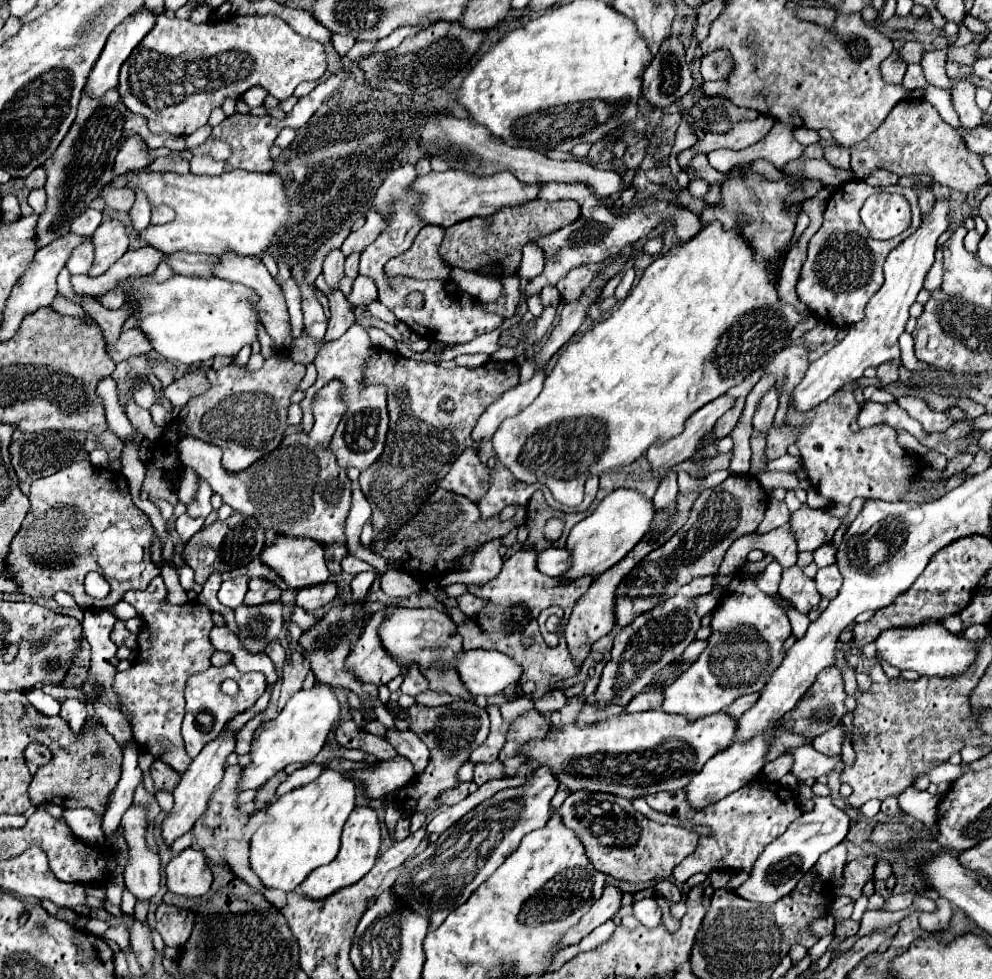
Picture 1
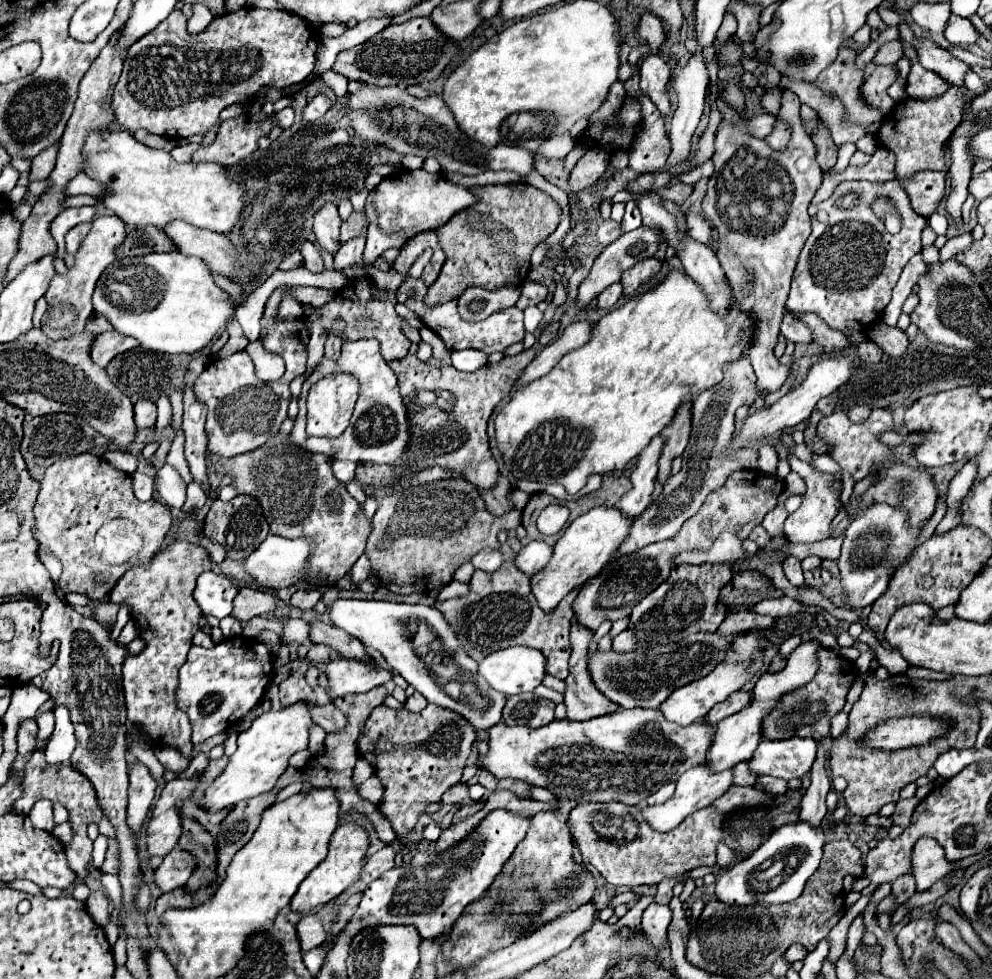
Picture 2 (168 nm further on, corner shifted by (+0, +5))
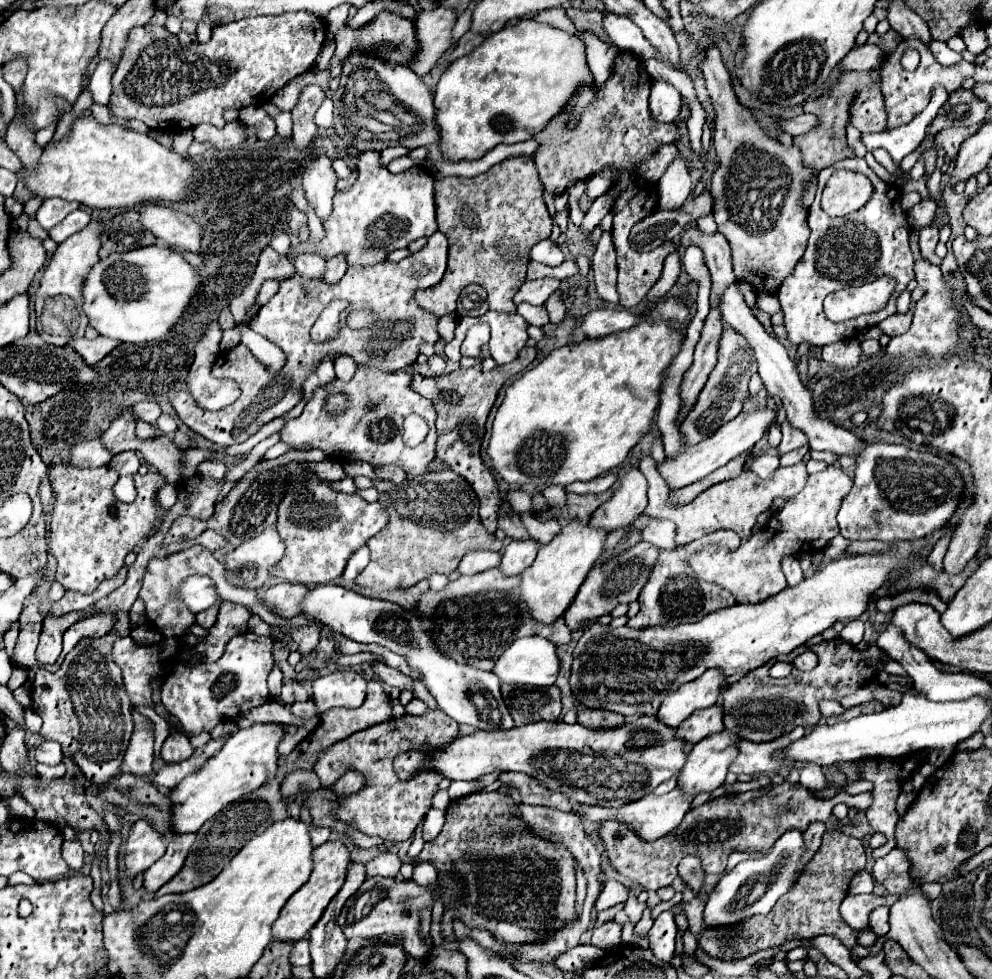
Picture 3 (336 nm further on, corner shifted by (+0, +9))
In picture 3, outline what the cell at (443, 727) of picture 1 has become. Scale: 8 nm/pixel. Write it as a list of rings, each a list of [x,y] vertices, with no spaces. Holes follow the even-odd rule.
[[[428,710],[428,714],[422,718],[408,714],[402,718],[390,718],[388,722],[354,732],[348,738],[332,744],[332,748],[320,752],[314,764],[314,772],[320,776],[322,786],[330,788],[344,776],[344,772],[358,770],[364,776],[364,788],[354,794],[338,796],[340,806],[336,810],[336,818],[356,826],[360,832],[368,836],[380,836],[386,842],[404,842],[414,836],[426,812],[432,808],[432,796],[438,792],[438,782],[442,780],[442,776],[430,770],[422,770],[412,780],[400,782],[394,774],[392,762],[398,754],[416,750],[426,742],[442,746],[454,740],[456,736],[458,724],[452,718],[444,716],[444,712],[440,710]]]

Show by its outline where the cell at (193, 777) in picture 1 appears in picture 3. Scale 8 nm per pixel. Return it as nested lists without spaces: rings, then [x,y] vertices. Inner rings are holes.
[[[138,820],[132,828],[130,828],[130,834],[128,834],[128,840],[126,840],[126,854],[124,854],[124,872],[128,878],[136,878],[140,872],[146,872],[162,854],[166,852],[166,842],[162,838],[160,832],[156,832],[146,820]]]

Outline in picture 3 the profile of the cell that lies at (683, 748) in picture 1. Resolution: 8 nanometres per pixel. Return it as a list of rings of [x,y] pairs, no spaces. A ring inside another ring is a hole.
[[[638,716],[628,720],[620,728],[612,730],[590,730],[582,724],[566,724],[566,722],[534,722],[512,730],[478,730],[474,734],[456,736],[456,740],[444,744],[442,748],[424,744],[418,750],[400,754],[394,760],[394,772],[400,780],[410,780],[418,772],[432,770],[442,774],[448,780],[478,780],[484,774],[494,770],[504,772],[524,772],[536,780],[540,780],[546,788],[560,792],[572,800],[572,804],[588,804],[588,806],[608,806],[618,808],[626,802],[638,800],[644,794],[650,794],[664,780],[678,776],[686,762],[686,752],[682,752],[684,742],[676,738],[676,728],[662,724],[656,716]]]

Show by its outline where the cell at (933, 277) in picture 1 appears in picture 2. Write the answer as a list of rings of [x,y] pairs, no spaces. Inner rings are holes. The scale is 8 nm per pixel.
[[[971,233],[960,234],[960,236],[956,236],[956,238],[950,238],[950,240],[940,248],[940,262],[946,262],[948,258],[954,258],[956,254],[962,252],[973,243],[974,239]]]

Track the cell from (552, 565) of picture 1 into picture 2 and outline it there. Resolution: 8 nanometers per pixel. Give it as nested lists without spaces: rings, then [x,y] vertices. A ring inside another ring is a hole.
[[[530,542],[518,552],[516,566],[522,572],[532,576],[532,574],[540,572],[548,564],[550,558],[552,558],[552,546],[548,546],[546,542]]]

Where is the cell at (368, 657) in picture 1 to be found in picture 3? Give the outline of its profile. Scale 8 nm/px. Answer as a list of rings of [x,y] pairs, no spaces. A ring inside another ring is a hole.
[[[332,672],[312,682],[312,700],[316,714],[324,714],[330,708],[358,708],[366,698],[366,680],[356,672]]]

